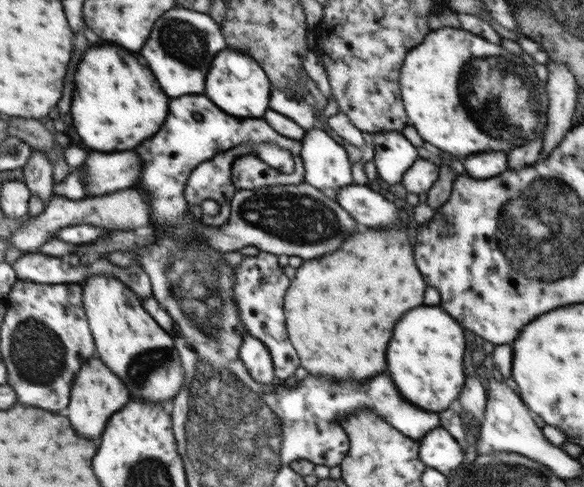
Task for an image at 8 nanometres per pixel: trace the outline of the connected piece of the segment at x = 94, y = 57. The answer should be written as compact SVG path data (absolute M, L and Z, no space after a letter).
M100 42L90 45L78 67L76 87L72 91L72 119L82 141L96 151L124 152L138 147L154 136L168 117L168 97L154 79L150 67L138 53Z

